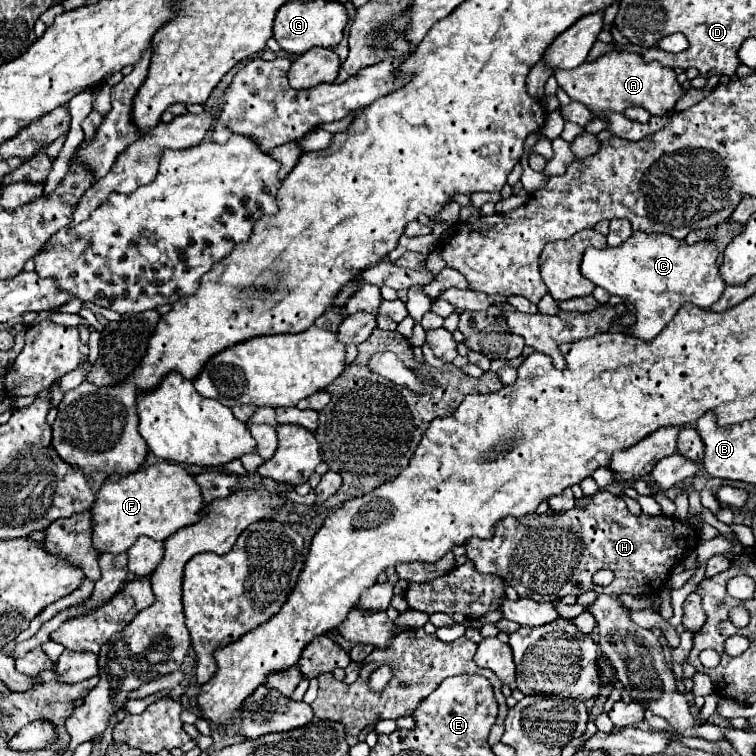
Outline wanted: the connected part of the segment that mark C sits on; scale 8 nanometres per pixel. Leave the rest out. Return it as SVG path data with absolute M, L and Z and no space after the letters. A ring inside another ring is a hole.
M634 232L626 242L616 248L588 248L582 258L582 274L602 286L610 294L626 298L636 310L636 322L628 332L642 340L652 340L686 302L700 308L710 308L718 302L726 284L718 274L718 250L714 242L686 244L668 234Z

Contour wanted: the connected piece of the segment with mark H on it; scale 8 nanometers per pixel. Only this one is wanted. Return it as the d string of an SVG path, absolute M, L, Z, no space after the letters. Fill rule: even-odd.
M598 490L594 496L582 496L582 500L576 500L576 506L566 514L528 514L524 518L516 518L516 526L496 526L494 536L488 540L472 538L464 544L464 548L466 556L474 562L478 572L502 576L508 584L512 584L520 598L552 602L566 594L580 596L586 590L596 590L598 594L658 594L662 580L668 576L672 566L680 564L684 556L696 548L696 538L698 534L688 522L678 522L668 516L634 516L628 512L626 502L620 496L614 496L608 490ZM602 568L616 574L610 586L596 586L592 582L592 576Z

